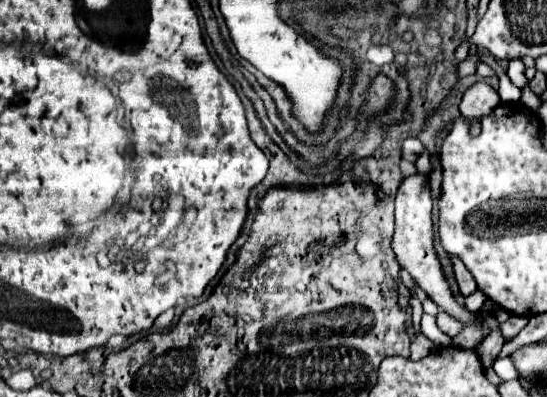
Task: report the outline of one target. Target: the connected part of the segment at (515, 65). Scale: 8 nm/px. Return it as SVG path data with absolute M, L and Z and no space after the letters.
M519 57L517 59L509 59L507 75L509 75L513 85L525 87L527 85L527 77L525 77L525 63L523 63L523 59L519 59Z

